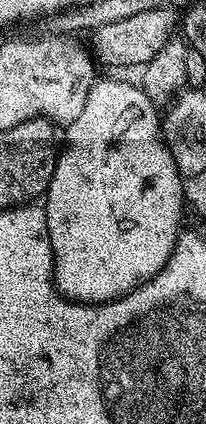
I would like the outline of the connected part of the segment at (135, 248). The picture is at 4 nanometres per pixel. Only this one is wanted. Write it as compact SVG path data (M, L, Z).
M97 78L92 84L86 106L82 108L82 114L67 124L65 133L62 135L62 143L68 148L61 150L56 156L56 168L54 177L48 186L48 193L43 200L42 206L48 218L48 236L52 246L52 273L56 280L56 290L69 301L77 303L109 303L112 299L122 299L130 291L135 291L153 279L155 275L163 271L166 261L172 256L176 248L176 238L182 233L180 222L186 212L186 200L180 174L176 168L174 157L170 149L164 144L164 132L162 130L162 115L158 108L146 97L143 87L135 82L123 83L120 79Z

